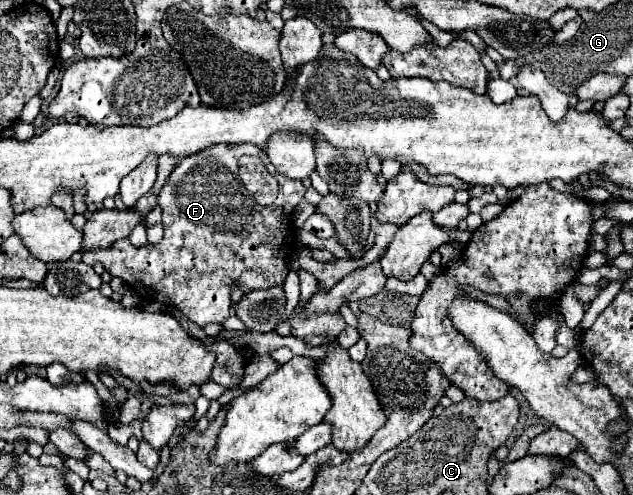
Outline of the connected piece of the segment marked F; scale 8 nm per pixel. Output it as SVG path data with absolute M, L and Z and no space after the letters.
M242 144L242 146L214 146L214 148L210 148L210 150L202 150L202 154L194 154L194 156L190 156L190 158L180 160L180 164L172 170L172 174L168 176L166 184L162 186L162 190L160 190L160 194L158 194L158 206L162 208L164 238L162 238L158 244L146 244L146 246L142 246L142 248L136 248L136 246L130 243L128 238L123 238L118 240L118 242L114 242L114 246L106 248L106 250L84 252L84 254L82 254L82 262L90 264L90 266L96 264L96 262L102 262L104 268L106 268L112 276L118 276L120 280L124 280L124 282L132 288L132 292L136 292L142 300L158 300L158 302L162 302L162 304L174 306L174 308L178 308L184 316L188 316L188 318L190 318L194 324L198 324L198 326L206 326L206 324L210 324L210 322L222 324L222 322L230 316L230 284L232 284L232 282L238 282L238 286L242 288L244 294L248 294L248 292L254 290L254 288L270 288L270 286L276 286L276 284L282 284L282 282L284 282L284 278L286 278L286 274L288 274L286 256L290 258L290 250L294 250L294 244L296 244L296 238L298 238L298 230L296 230L296 226L294 226L292 214L294 214L296 204L304 198L304 192L306 192L302 180L292 180L292 178L288 178L288 182L286 182L284 188L282 188L282 182L280 182L280 194L278 194L276 202L270 204L270 206L260 206L260 204L254 202L254 198L248 194L248 190L244 188L244 184L242 184L242 180L240 180L240 176L238 176L238 160L240 160L244 154L260 154L260 158L262 158L264 162L266 162L266 158L268 158L268 156L264 154L264 150L258 150L256 146L250 146L250 144Z

